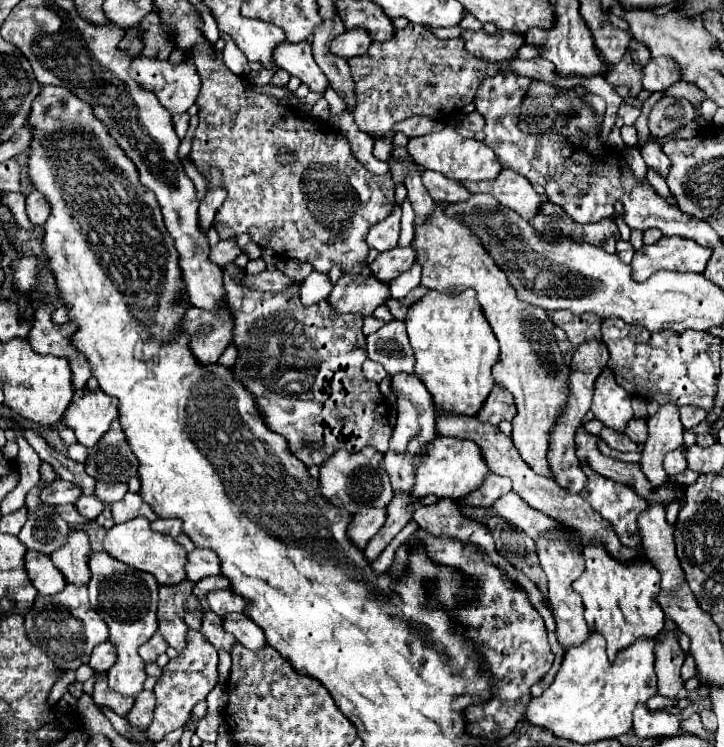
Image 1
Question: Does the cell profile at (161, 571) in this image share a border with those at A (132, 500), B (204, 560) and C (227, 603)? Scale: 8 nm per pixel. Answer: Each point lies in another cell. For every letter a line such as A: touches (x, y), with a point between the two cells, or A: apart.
A: touches (135, 517)
B: touches (184, 566)
C: apart

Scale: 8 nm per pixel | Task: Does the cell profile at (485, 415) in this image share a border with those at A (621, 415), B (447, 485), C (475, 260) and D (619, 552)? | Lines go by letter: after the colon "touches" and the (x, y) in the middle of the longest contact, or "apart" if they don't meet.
A: apart
B: apart
C: touches (513, 399)
D: touches (485, 422)

